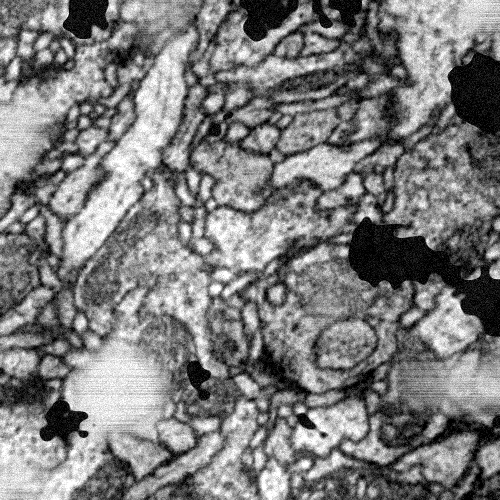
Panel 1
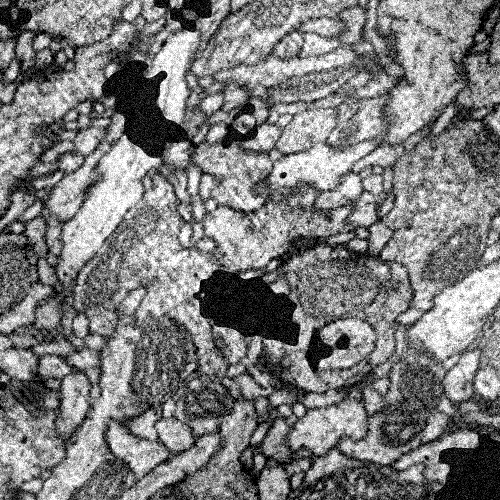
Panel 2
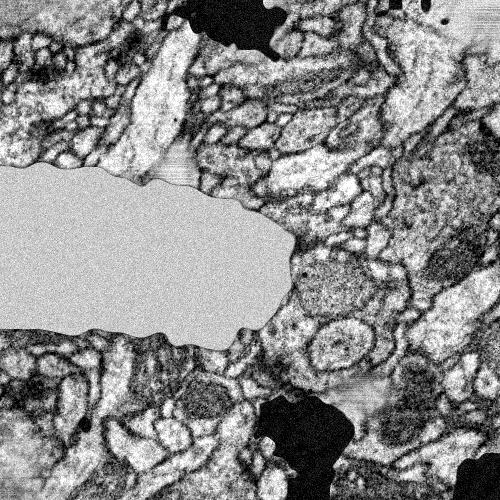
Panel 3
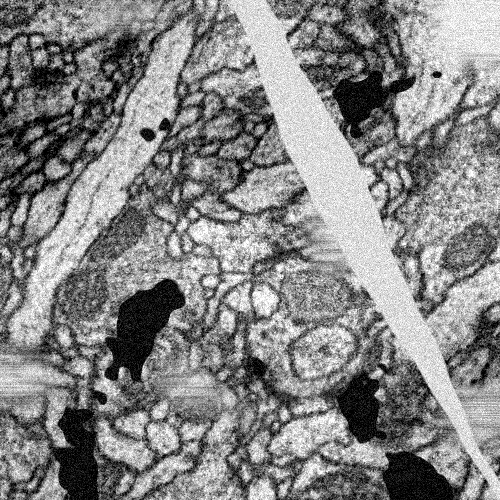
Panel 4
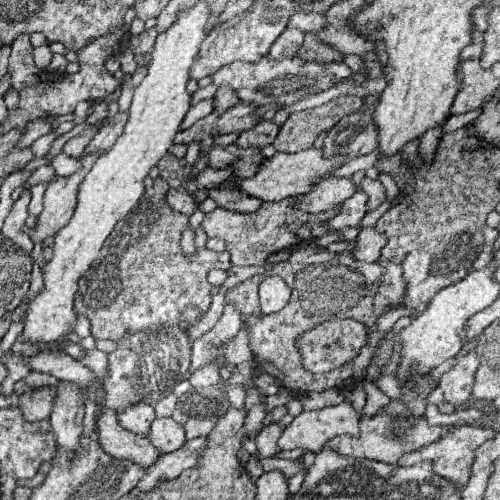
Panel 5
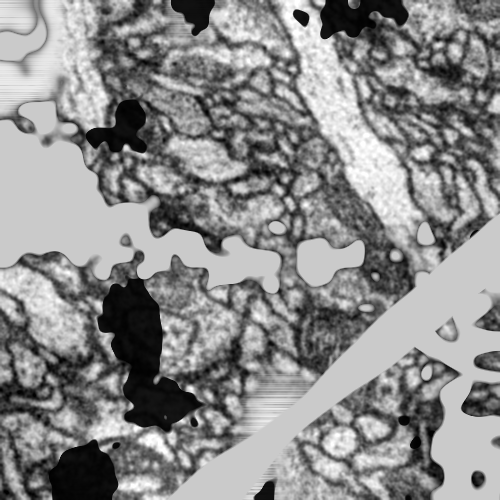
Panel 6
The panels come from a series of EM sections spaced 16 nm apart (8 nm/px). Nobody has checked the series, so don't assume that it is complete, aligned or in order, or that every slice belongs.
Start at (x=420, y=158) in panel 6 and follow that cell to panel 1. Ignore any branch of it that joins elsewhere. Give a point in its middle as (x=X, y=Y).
(x=72, y=161)

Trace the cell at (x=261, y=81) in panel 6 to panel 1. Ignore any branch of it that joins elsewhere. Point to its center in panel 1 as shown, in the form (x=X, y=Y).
(x=238, y=95)

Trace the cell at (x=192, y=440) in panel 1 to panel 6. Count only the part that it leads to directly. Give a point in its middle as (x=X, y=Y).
(x=341, y=441)

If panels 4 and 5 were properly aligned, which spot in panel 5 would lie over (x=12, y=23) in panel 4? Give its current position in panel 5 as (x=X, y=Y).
(x=14, y=22)

